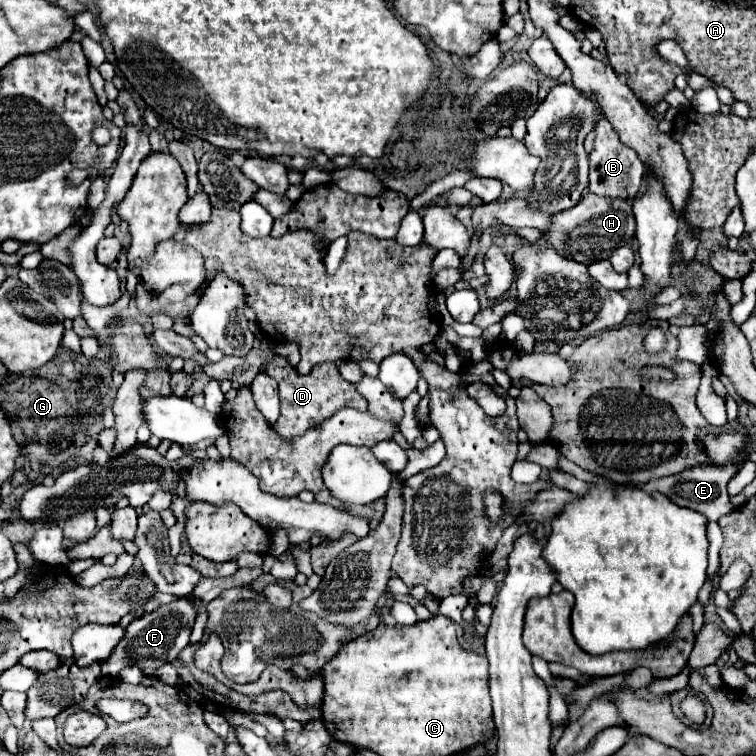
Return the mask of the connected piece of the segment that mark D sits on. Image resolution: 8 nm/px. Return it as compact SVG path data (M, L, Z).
M276 355L266 367L266 373L274 377L280 387L280 421L272 425L272 431L276 431L276 435L280 435L282 439L294 439L298 435L304 435L304 431L316 427L318 423L322 423L322 419L332 417L344 407L366 411L366 399L354 389L352 383L340 377L338 367L334 363L318 363L308 375L300 375L288 365L284 357Z

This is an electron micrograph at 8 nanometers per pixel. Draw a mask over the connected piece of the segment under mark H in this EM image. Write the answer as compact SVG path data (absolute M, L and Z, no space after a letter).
M588 193L578 201L578 205L574 205L568 211L560 211L552 217L552 227L542 233L546 243L536 243L536 247L538 249L554 247L564 257L590 265L600 259L610 259L614 249L622 247L634 237L634 229L636 223L628 199L608 199L608 197L598 197L594 193Z

